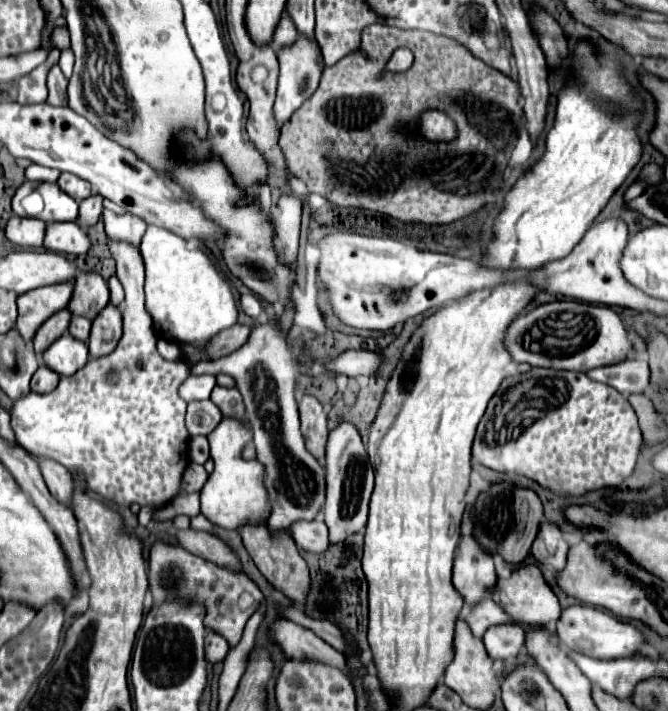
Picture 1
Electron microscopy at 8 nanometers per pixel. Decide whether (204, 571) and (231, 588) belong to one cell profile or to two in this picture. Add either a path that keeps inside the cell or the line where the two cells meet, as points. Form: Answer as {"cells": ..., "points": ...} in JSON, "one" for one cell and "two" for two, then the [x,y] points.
{"cells":"one","points":[[237,583]]}

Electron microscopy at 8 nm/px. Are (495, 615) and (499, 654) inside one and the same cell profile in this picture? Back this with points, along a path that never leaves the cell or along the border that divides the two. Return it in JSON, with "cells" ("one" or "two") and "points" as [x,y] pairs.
{"cells":"two","points":[[482,638],[483,635],[487,632],[487,629],[489,629],[489,627],[494,627],[495,625],[518,625],[521,626],[526,631],[526,633]]}

